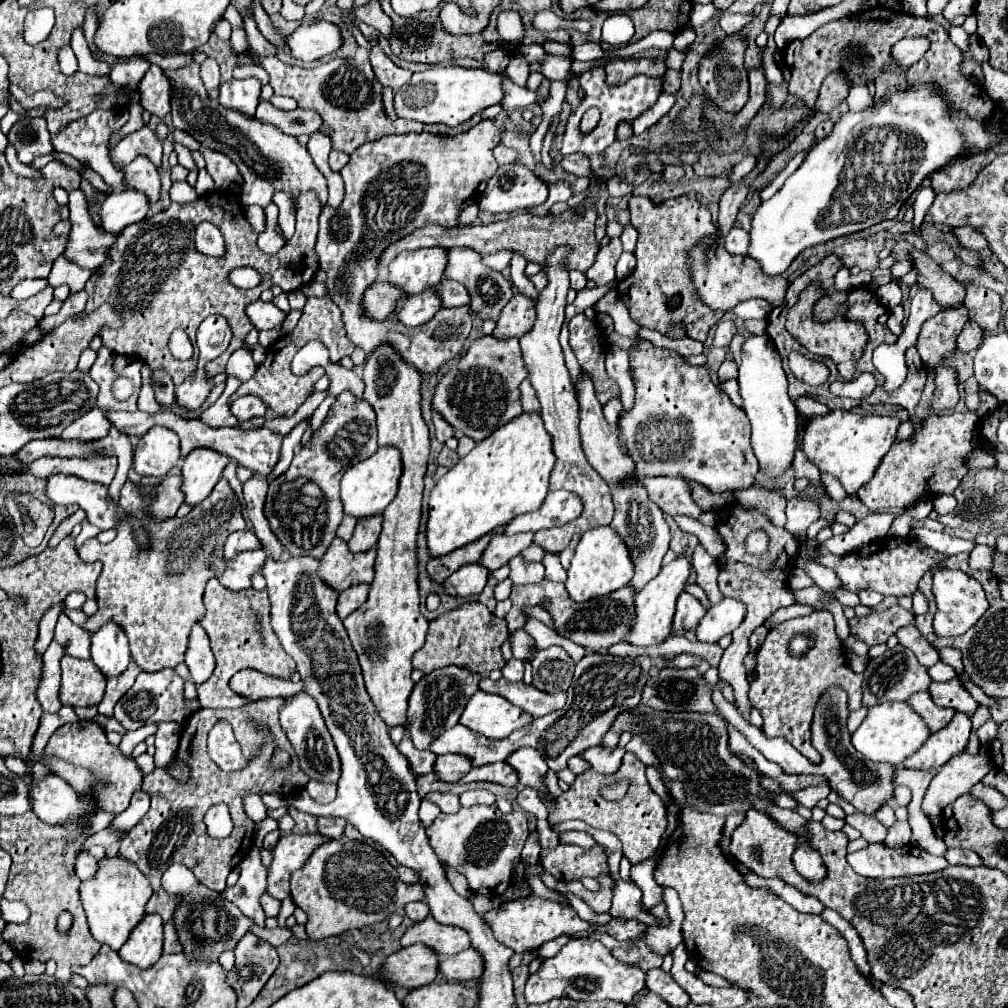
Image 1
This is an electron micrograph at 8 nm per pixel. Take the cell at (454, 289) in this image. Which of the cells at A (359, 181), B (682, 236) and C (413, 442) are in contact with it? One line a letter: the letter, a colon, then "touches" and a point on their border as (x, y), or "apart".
A: touches (455, 306)
B: apart
C: apart

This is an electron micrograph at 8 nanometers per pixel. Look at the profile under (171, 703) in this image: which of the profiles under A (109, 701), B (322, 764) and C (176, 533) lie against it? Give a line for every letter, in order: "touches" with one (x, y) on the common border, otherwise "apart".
A: touches (125, 693)
B: apart
C: touches (157, 671)

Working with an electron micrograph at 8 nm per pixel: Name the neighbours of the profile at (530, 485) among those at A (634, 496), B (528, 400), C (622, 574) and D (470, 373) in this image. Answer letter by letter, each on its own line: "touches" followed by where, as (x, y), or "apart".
A: apart
B: touches (532, 412)
C: apart
D: touches (500, 427)

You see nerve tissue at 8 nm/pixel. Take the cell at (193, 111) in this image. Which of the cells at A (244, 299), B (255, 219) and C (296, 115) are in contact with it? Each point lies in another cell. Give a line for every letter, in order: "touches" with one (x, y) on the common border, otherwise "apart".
A: touches (313, 191)
B: touches (254, 204)
C: touches (275, 126)

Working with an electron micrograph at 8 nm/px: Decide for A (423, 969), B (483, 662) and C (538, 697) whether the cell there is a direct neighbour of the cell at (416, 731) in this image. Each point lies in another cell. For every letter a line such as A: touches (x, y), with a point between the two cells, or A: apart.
A: apart
B: touches (456, 665)
C: touches (478, 682)

